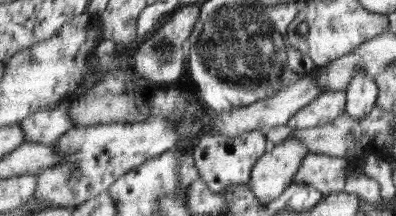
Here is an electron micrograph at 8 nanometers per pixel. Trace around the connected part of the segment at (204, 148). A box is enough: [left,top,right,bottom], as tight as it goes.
[191,131,265,194]

